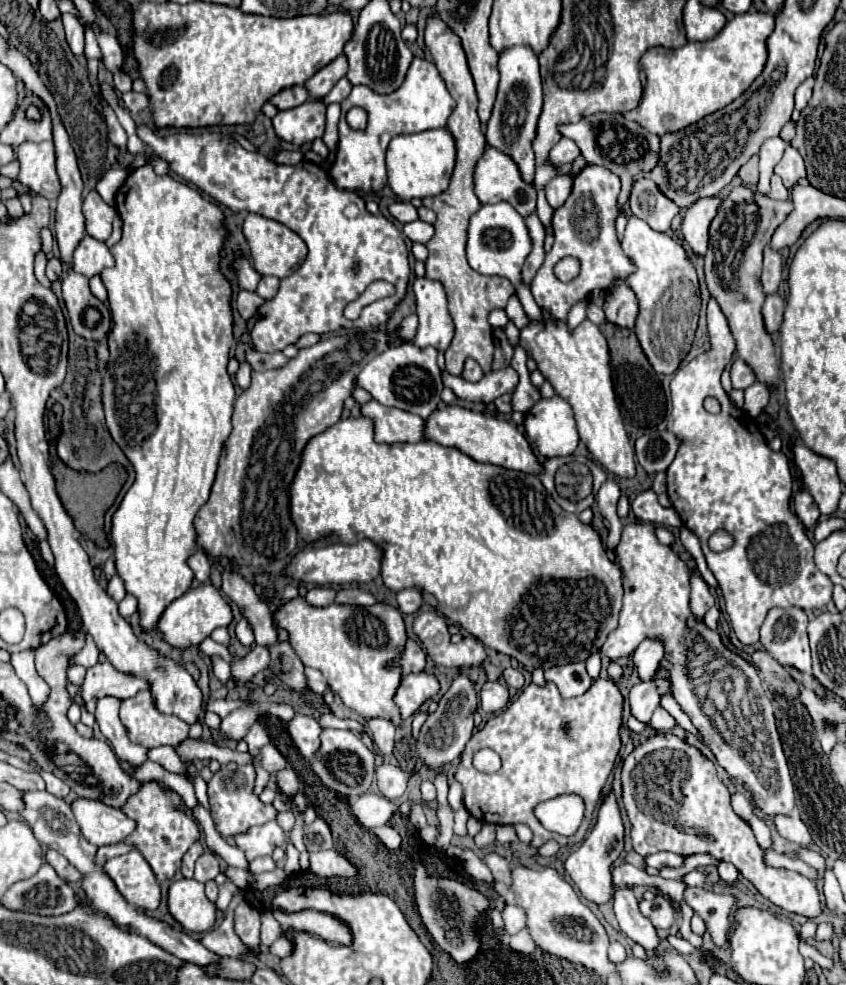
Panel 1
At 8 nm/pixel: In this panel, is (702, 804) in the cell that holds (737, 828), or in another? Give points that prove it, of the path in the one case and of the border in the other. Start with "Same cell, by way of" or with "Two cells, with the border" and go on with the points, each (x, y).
Same cell, by way of (699, 811)

